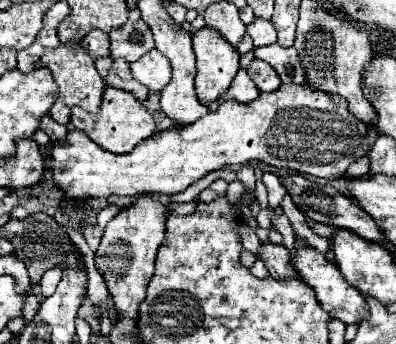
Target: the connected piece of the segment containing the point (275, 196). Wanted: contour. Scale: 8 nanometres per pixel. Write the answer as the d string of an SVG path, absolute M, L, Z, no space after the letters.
M271 172L263 174L263 184L267 186L267 192L269 192L269 206L275 208L281 202L281 198L287 194L287 190L283 188L281 180L275 174L271 174Z

